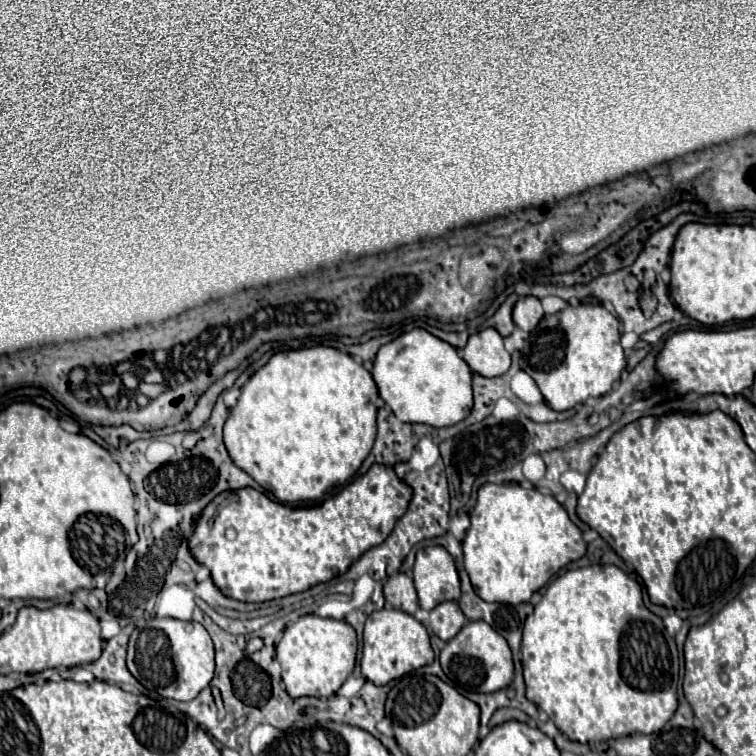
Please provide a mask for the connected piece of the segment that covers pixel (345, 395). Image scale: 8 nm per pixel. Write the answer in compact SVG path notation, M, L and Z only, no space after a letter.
M322 345L310 347L310 349L298 349L298 351L282 351L282 353L276 353L264 367L260 367L250 377L250 381L242 387L240 399L238 399L236 407L230 409L230 415L224 425L224 443L226 443L226 449L232 457L232 461L242 471L246 471L258 485L262 485L266 491L270 491L278 501L294 503L294 501L304 501L304 499L320 499L334 485L350 481L350 477L358 471L358 467L368 457L368 453L374 445L374 439L376 439L376 411L378 411L376 399L378 399L378 389L376 389L372 375L360 363L356 363L348 353L342 353L334 347L322 347Z

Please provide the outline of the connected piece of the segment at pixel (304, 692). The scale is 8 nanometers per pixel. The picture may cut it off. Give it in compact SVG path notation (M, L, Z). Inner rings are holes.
M304 615L286 627L276 647L276 659L282 665L282 681L290 697L330 697L354 669L356 631L346 621Z

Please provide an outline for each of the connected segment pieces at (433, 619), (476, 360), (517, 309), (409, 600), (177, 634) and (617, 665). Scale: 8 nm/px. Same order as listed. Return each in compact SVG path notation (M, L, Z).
M446 601L430 611L430 629L442 639L450 641L466 623L464 613L456 601Z
M496 329L470 335L468 345L462 349L462 359L482 377L498 377L510 369L510 353Z
M524 297L524 299L520 299L520 301L514 305L512 317L514 317L516 327L520 327L522 331L528 331L528 333L530 333L532 329L536 329L536 325L538 325L538 323L542 321L542 317L544 317L540 299L538 299L538 297Z
M396 573L386 581L384 597L394 609L400 609L404 613L414 615L414 611L418 609L416 589L414 589L412 579L406 573Z
M146 619L142 629L134 629L128 643L128 671L148 689L154 689L158 695L176 701L194 699L214 677L214 645L208 631L196 621L180 619Z
M590 565L574 571L566 571L564 575L556 577L542 601L534 606L534 611L524 622L524 637L522 637L522 667L524 667L524 681L526 681L526 697L536 703L552 721L554 725L570 739L578 743L596 743L596 741L610 741L616 737L624 737L630 733L656 733L660 731L676 713L678 697L676 697L676 685L678 685L678 649L674 639L668 635L664 623L660 617L650 613L642 601L642 589L636 579L628 577L622 569L616 565Z

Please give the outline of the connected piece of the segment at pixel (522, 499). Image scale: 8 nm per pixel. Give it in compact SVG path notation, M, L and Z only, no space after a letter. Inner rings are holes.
M518 483L482 485L470 523L462 541L464 569L476 595L490 603L530 601L532 593L544 587L554 573L587 552L582 532L554 497L542 495L538 489L524 489Z

